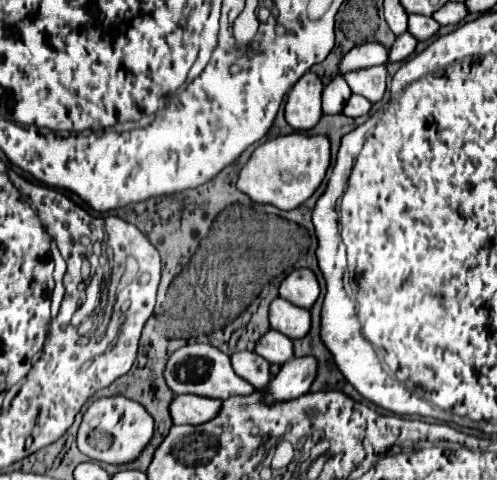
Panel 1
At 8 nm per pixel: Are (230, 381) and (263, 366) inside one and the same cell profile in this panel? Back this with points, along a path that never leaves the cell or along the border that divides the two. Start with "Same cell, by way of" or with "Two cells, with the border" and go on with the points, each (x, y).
Two cells, with the border (230, 355), (230, 362), (234, 372), (254, 386), (256, 392)

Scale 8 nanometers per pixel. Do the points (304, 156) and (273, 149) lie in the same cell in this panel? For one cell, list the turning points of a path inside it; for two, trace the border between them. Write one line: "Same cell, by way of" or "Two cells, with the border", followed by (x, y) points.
Same cell, by way of (293, 156), (273, 155)

